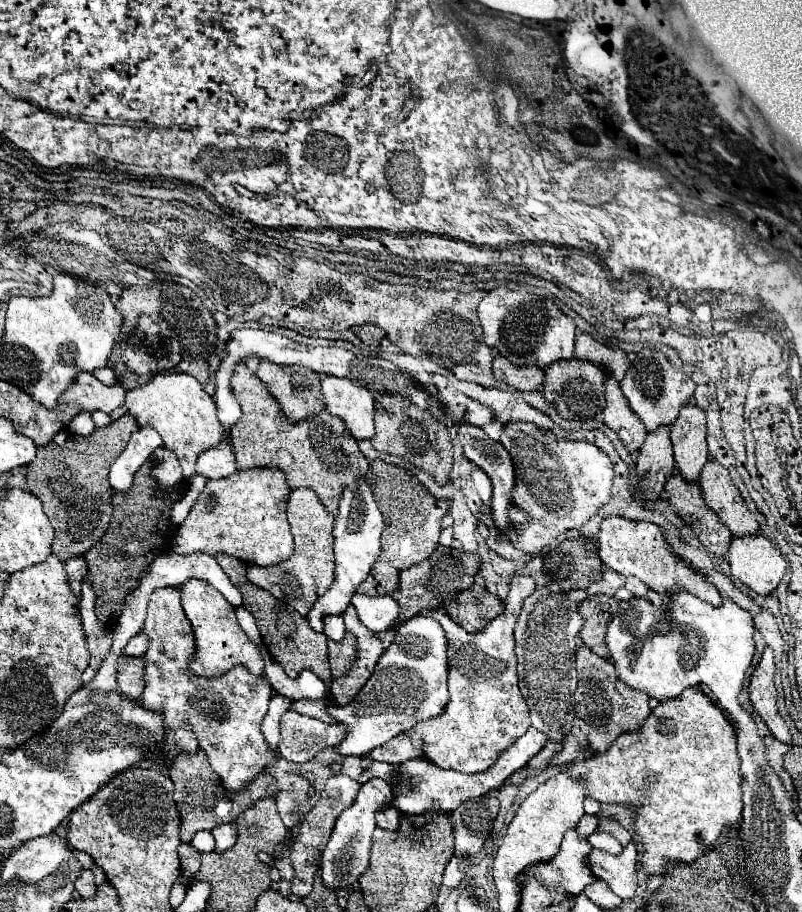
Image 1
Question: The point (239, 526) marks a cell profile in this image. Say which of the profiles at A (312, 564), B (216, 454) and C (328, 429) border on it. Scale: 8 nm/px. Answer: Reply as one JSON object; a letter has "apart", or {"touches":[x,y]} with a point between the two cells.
{"A":{"touches":[292,537]},"B":{"touches":[223,477]},"C":{"touches":[272,467]}}

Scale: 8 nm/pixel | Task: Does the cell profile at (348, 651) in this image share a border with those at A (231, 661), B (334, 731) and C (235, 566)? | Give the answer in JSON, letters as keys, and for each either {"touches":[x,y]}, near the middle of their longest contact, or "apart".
{"A":"apart","B":"apart","C":{"touches":[328,660]}}

